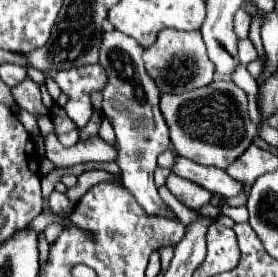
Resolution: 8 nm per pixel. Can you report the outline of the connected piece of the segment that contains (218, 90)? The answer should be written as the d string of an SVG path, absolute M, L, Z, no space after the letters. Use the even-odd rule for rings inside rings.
M215 79L183 95L161 95L161 113L169 125L173 149L195 163L225 169L257 137L257 127L247 111L247 93L229 79Z

